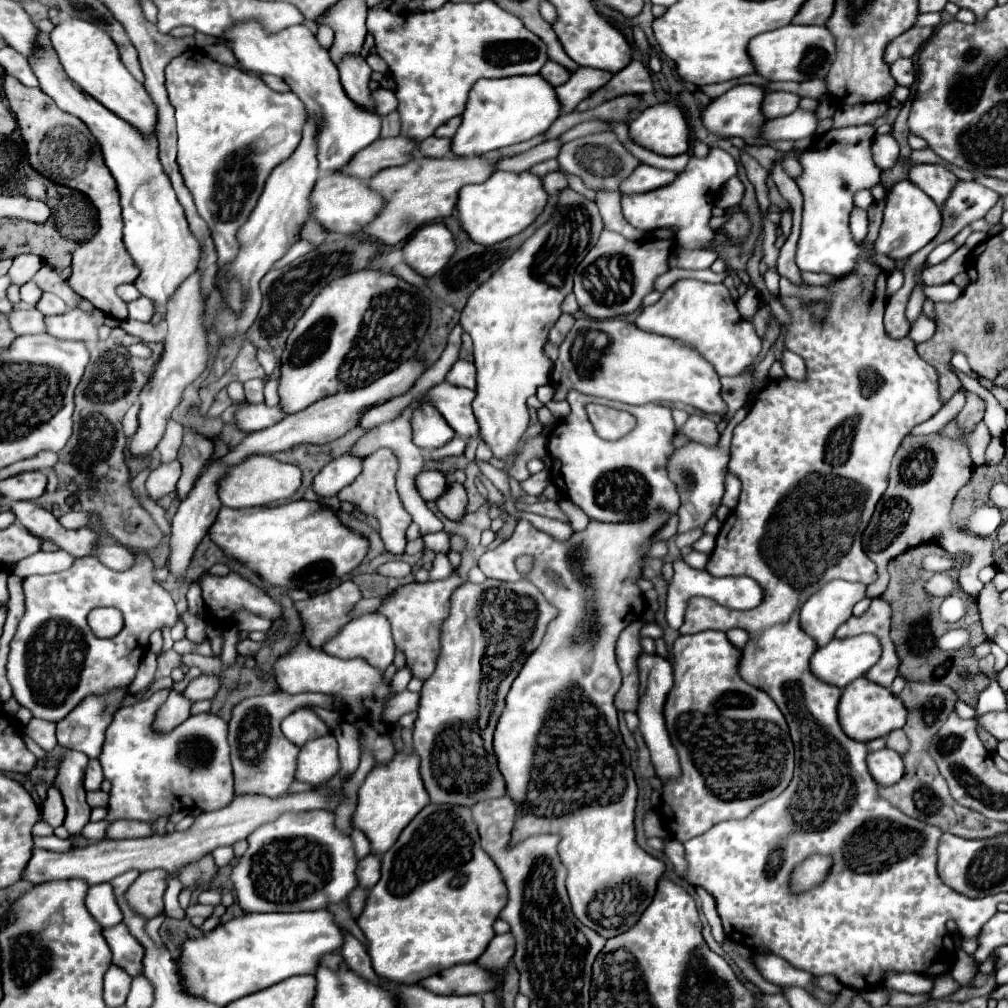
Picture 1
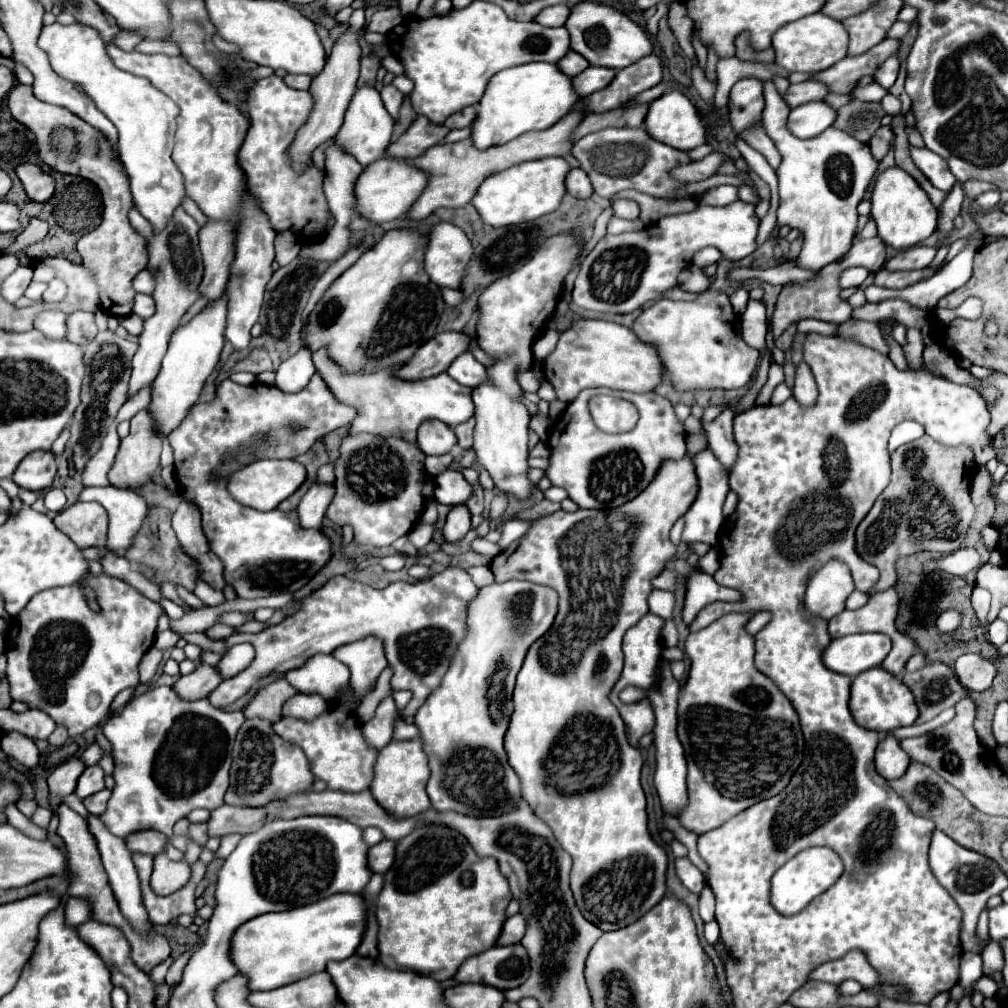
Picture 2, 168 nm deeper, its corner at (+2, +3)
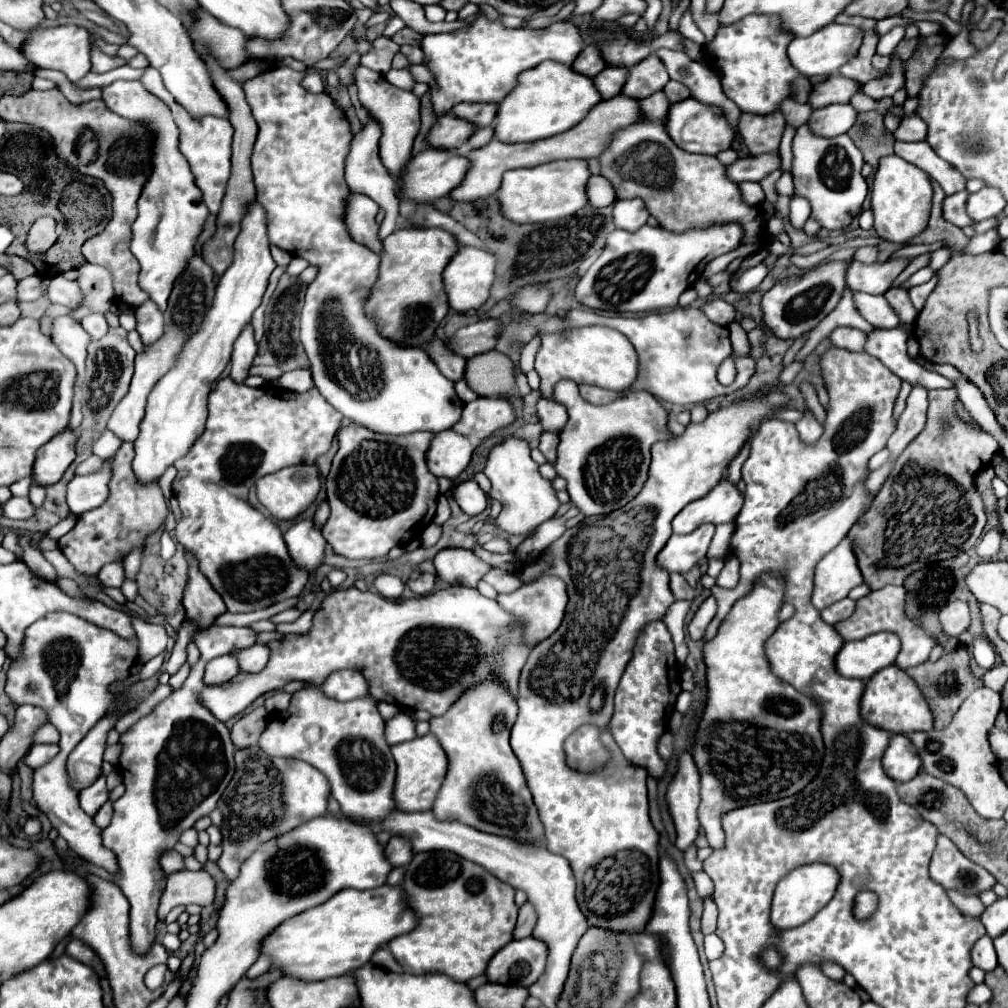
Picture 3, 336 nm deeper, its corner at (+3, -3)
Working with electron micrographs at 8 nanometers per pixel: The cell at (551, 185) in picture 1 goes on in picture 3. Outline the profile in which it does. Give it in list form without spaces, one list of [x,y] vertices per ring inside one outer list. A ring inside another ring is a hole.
[[[593,175],[587,183],[587,195],[589,195],[589,205],[593,207],[607,207],[617,201],[613,185],[601,175]]]

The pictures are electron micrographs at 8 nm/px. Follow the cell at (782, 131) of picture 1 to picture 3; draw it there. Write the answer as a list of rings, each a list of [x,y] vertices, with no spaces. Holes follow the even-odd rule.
[[[851,103],[845,105],[827,105],[815,109],[809,117],[809,127],[813,133],[821,137],[835,137],[847,133],[857,121],[857,111]]]

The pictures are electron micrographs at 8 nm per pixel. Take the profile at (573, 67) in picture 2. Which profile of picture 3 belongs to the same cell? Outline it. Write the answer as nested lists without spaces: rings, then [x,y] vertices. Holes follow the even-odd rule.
[[[587,45],[581,55],[575,59],[573,63],[575,71],[587,75],[587,77],[595,77],[599,71],[603,71],[607,67],[607,63],[601,57],[601,49],[597,51],[597,45]]]

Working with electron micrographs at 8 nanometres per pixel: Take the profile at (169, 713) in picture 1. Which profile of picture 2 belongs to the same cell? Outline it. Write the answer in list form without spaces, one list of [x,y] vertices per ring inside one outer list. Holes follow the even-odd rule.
[[[200,663],[194,673],[184,675],[174,683],[174,691],[178,691],[180,699],[202,699],[208,697],[208,693],[214,691],[220,681],[222,679],[214,667]]]

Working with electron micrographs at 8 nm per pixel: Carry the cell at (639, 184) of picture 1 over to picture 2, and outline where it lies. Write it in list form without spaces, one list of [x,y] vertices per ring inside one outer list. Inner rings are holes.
[[[710,153],[706,155],[704,159],[700,161],[692,161],[692,163],[686,163],[686,165],[678,165],[674,169],[670,169],[670,177],[674,177],[676,181],[704,181],[712,175],[718,173],[718,165],[722,163],[724,155],[722,153]]]

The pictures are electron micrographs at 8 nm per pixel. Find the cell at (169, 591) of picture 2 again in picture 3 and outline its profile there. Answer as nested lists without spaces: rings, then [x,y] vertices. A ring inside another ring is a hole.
[[[213,625],[209,629],[199,631],[195,635],[195,645],[201,651],[201,661],[191,669],[191,675],[185,681],[185,685],[179,691],[171,693],[165,701],[161,701],[147,717],[137,721],[119,739],[119,743],[123,745],[119,773],[123,777],[125,793],[113,803],[115,813],[113,813],[111,825],[101,833],[101,839],[103,839],[103,845],[115,853],[117,863],[119,863],[119,871],[109,881],[115,883],[131,903],[131,939],[129,941],[131,941],[133,953],[137,953],[137,955],[145,955],[151,949],[151,945],[155,943],[157,907],[159,907],[159,899],[163,895],[165,881],[167,881],[165,879],[167,873],[159,865],[161,853],[165,853],[167,849],[173,849],[175,843],[179,841],[179,835],[185,829],[193,827],[197,819],[209,815],[217,807],[217,801],[219,801],[221,793],[225,791],[227,783],[231,781],[233,769],[235,769],[235,763],[233,763],[235,745],[229,739],[229,729],[221,721],[217,721],[197,699],[199,691],[205,685],[203,683],[203,669],[205,669],[207,661],[211,661],[213,657],[221,657],[231,651],[241,651],[241,649],[247,649],[255,643],[257,643],[257,631],[253,631],[249,627]]]

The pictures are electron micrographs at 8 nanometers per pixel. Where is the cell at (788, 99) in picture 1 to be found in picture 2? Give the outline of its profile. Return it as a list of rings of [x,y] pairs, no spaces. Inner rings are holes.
[[[804,81],[804,83],[798,83],[798,85],[790,85],[786,95],[784,95],[784,101],[786,101],[788,107],[798,107],[798,105],[804,105],[804,103],[810,103],[810,101],[822,101],[826,93],[828,91],[822,83]]]

